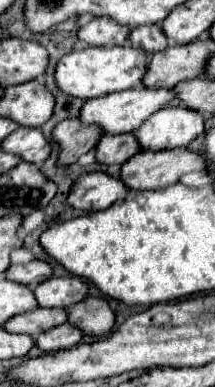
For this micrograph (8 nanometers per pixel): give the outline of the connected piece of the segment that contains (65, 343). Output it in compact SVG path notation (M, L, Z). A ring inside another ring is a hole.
M65 322L63 326L57 326L53 330L39 334L35 342L43 352L53 352L53 350L57 352L57 350L67 350L67 348L77 346L81 338L83 338L83 332L77 326Z

